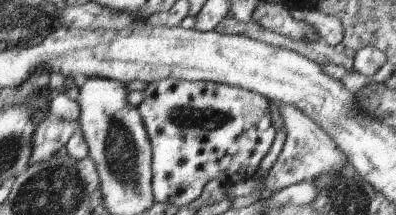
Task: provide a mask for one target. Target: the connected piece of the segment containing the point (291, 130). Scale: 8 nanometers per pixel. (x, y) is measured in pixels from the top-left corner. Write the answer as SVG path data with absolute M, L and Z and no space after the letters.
M275 103L275 108L283 120L282 127L285 131L285 139L277 158L264 177L263 182L267 191L276 192L283 187L289 187L289 185L303 180L315 181L322 173L341 171L345 165L350 165L347 157L331 141L331 137L307 115L303 115L293 105L285 105L285 103Z

